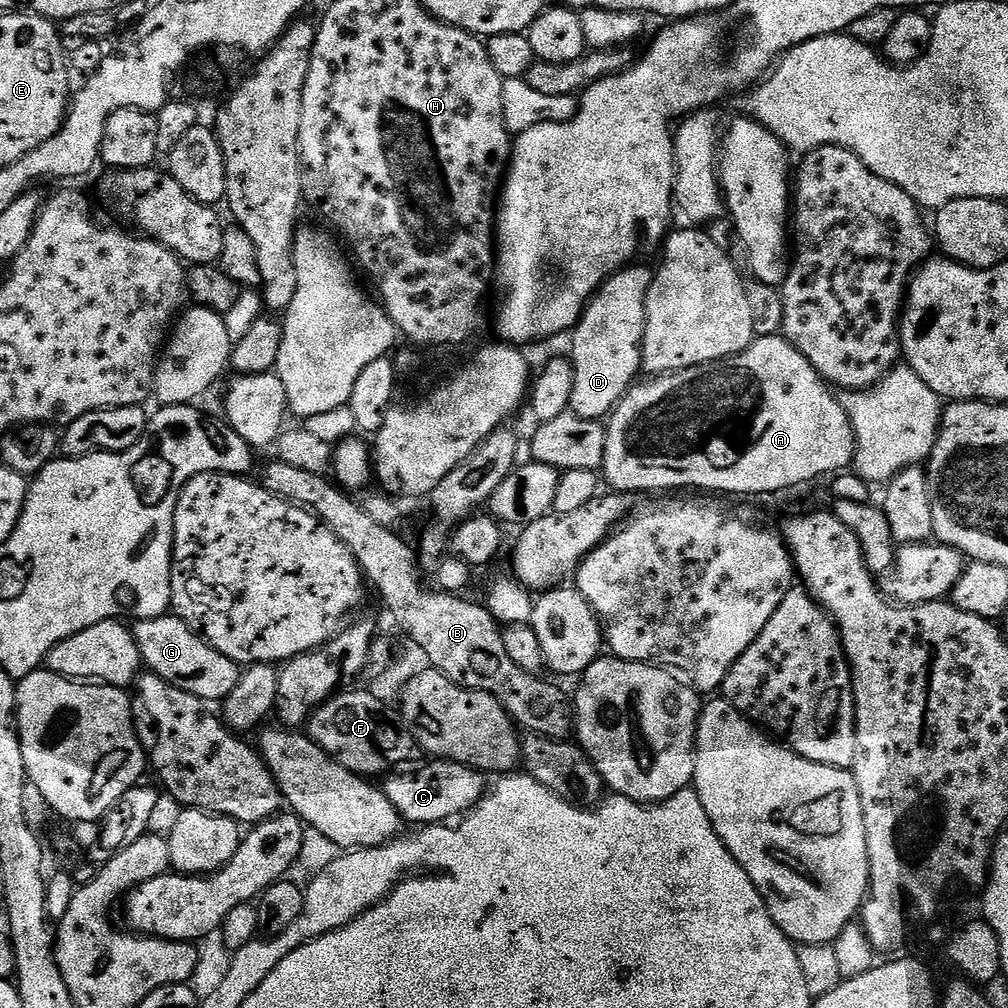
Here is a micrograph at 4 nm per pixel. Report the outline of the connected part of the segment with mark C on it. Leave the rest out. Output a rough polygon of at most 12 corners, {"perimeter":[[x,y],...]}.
{"perimeter":[[436,758],[389,775],[401,821],[443,824],[471,812],[485,773]]}

